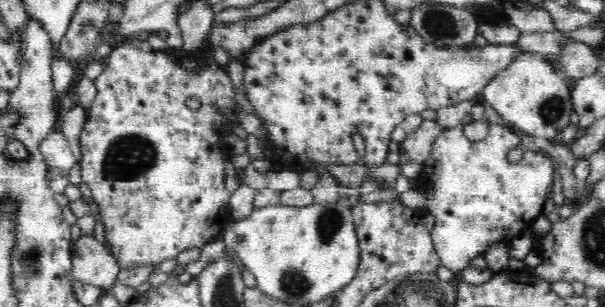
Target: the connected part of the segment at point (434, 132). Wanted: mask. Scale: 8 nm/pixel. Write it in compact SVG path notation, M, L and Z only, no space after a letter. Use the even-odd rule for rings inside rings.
M421 121L421 125L409 133L400 143L401 152L404 152L410 160L423 163L427 159L431 145L442 129L435 121Z

